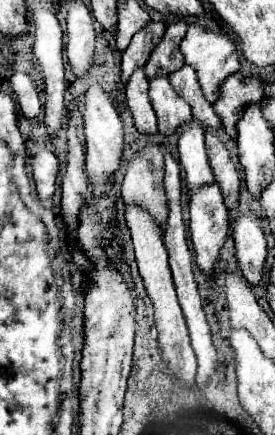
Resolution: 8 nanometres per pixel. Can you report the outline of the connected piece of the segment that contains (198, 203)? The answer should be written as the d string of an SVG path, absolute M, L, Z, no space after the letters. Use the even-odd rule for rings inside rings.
M211 183L201 189L193 189L189 209L191 209L191 241L195 249L195 261L199 269L203 271L203 275L211 277L219 261L219 251L229 233L229 213L227 213L227 207L223 205L223 197L221 197L217 183Z

